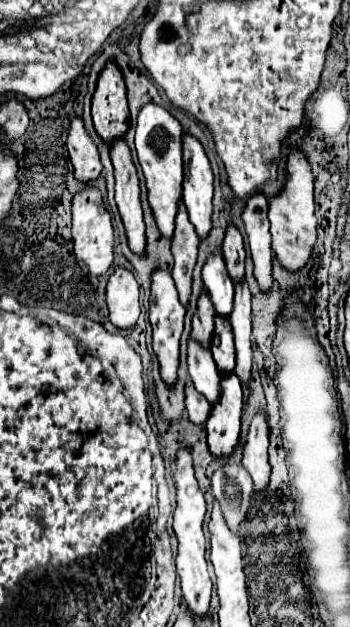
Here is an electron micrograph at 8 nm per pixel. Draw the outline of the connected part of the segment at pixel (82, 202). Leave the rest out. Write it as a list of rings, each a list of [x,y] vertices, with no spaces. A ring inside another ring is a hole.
[[[86,187],[72,199],[72,239],[74,239],[74,255],[88,267],[88,273],[94,277],[104,275],[112,267],[112,251],[114,251],[114,229],[112,217],[102,203],[102,195],[98,189]]]

